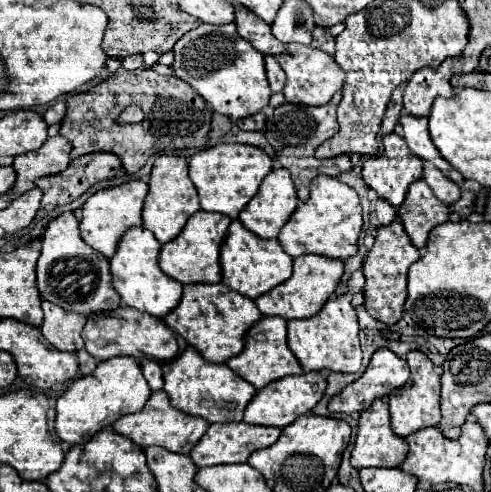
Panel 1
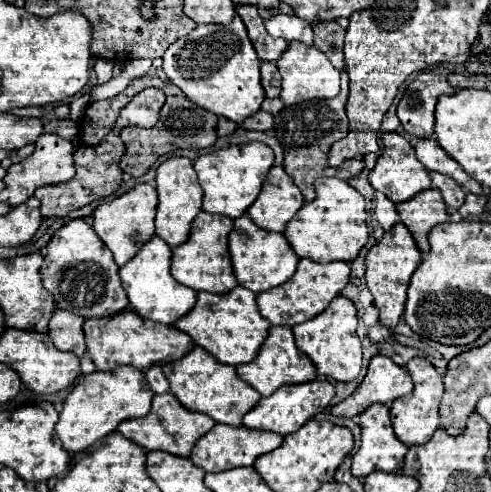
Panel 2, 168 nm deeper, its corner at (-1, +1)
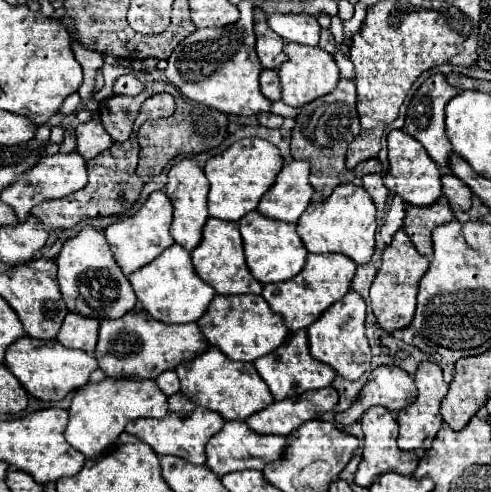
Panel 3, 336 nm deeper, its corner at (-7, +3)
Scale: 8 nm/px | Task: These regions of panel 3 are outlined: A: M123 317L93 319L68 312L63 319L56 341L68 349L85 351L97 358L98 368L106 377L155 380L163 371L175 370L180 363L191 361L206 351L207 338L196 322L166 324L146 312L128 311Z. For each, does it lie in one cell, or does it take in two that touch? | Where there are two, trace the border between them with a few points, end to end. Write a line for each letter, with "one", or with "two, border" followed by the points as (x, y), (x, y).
A: two, border (100, 320), (97, 337), (94, 354)

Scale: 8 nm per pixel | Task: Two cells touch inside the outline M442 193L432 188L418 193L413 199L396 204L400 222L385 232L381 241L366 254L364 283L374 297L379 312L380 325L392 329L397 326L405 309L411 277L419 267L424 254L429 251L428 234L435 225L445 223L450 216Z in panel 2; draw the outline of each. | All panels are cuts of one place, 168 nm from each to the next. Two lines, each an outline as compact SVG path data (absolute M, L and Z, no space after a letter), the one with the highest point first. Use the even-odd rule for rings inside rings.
M435 188L418 193L409 201L396 204L400 222L410 231L417 248L423 255L427 254L430 248L429 231L435 225L449 220L447 208L442 193Z
M401 222L385 232L381 241L368 250L364 283L375 299L374 304L379 312L380 325L393 330L402 319L410 280L422 258L423 254L417 248L413 236Z

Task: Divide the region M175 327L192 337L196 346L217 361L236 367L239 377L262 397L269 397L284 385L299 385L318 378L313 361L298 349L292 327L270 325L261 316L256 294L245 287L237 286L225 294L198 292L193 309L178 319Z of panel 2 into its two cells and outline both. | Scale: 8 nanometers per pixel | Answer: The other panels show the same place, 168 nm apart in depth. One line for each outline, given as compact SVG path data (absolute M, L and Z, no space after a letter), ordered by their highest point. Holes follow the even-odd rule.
M237 286L229 293L212 294L198 292L193 309L175 322L175 327L192 337L196 346L202 347L217 361L233 367L249 363L257 357L272 325L261 316L256 303L256 294L245 287Z
M272 326L257 357L249 363L237 366L236 371L239 377L254 387L262 397L269 397L284 385L299 385L318 378L313 361L298 349L292 327L288 326Z

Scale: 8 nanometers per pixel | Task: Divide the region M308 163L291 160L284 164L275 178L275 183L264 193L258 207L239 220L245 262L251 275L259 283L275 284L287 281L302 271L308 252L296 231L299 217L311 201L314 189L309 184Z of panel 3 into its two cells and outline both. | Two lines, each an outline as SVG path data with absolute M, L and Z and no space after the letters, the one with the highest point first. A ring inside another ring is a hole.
M291 160L284 164L275 183L258 203L258 214L275 221L297 224L311 201L314 189L309 184L308 163Z
M256 210L246 213L239 220L245 262L251 275L259 283L275 284L287 281L302 271L308 252L296 231L296 224L268 219Z

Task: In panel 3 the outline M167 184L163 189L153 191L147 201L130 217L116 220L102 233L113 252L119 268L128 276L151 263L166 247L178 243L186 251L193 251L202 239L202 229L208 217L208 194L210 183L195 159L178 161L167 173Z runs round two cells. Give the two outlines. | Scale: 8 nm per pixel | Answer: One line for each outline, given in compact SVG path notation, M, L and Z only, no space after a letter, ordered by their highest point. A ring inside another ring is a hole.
M184 158L178 161L167 173L167 184L163 187L167 198L173 206L170 235L174 243L181 245L186 251L193 251L202 239L202 229L208 217L208 194L210 183L201 167L195 159Z
M156 190L147 197L147 201L143 203L143 207L140 207L137 212L130 217L116 220L102 232L105 234L115 261L117 261L120 270L126 276L138 271L147 263L151 263L153 259L163 253L166 247L174 244L173 237L170 235L172 214L173 206L164 190Z

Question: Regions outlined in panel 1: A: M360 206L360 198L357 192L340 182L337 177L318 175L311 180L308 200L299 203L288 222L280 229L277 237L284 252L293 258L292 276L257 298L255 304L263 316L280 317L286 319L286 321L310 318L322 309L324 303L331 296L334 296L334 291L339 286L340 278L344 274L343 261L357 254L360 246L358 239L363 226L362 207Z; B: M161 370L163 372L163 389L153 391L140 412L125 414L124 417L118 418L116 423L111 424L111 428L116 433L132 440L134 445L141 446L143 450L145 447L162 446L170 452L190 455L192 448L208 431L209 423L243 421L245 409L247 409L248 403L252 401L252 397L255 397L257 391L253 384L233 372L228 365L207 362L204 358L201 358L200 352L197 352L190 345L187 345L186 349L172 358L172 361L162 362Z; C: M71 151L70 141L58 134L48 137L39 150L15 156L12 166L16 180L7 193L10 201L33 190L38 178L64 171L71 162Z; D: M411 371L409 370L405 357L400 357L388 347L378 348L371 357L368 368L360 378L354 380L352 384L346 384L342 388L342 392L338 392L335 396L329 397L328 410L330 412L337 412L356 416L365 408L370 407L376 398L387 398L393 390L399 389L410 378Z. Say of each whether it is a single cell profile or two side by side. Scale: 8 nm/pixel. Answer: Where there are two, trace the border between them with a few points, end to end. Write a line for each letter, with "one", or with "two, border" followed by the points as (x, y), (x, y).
A: two, border (293, 259), (305, 253), (319, 253), (342, 261)
B: two, border (163, 389), (174, 407), (185, 413), (202, 417), (208, 423)
C: one
D: one

